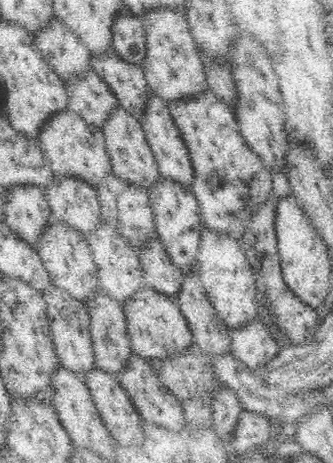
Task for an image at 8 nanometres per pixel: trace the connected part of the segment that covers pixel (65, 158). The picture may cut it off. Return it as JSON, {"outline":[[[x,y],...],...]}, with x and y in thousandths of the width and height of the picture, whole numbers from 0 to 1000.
{"outline":[[[207,235],[129,268],[111,300],[174,389],[201,391],[216,384],[288,406],[330,374],[339,376],[339,356],[315,320],[318,298],[303,274],[255,263]]]}

